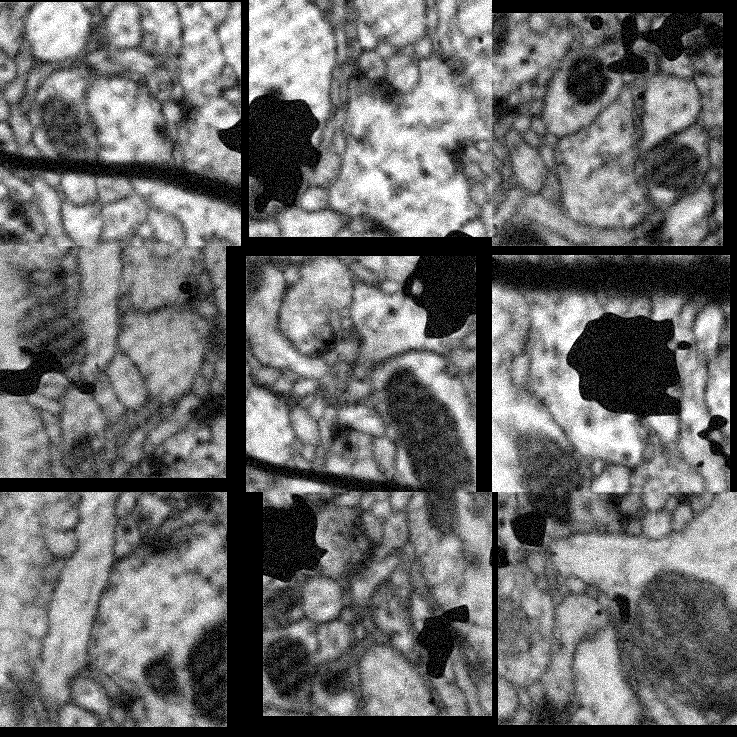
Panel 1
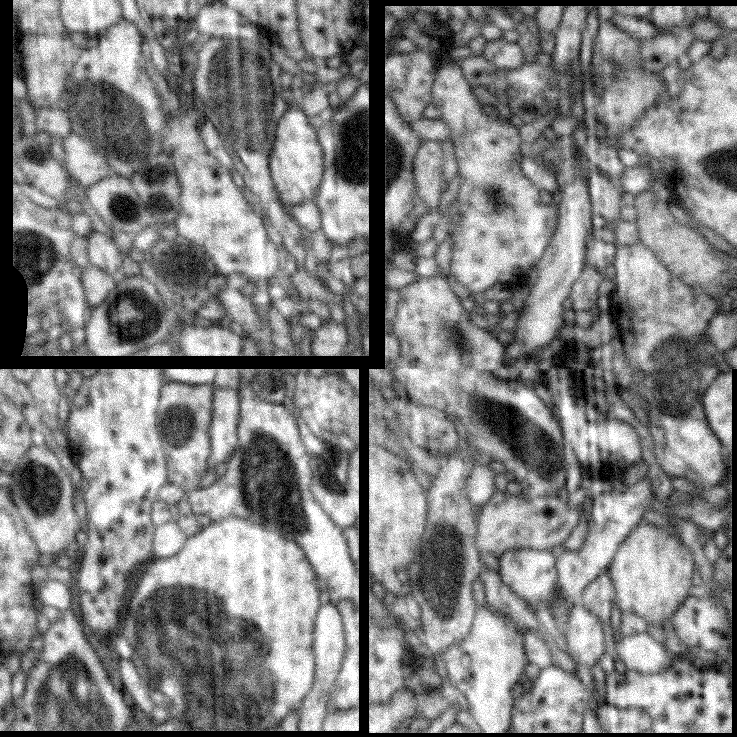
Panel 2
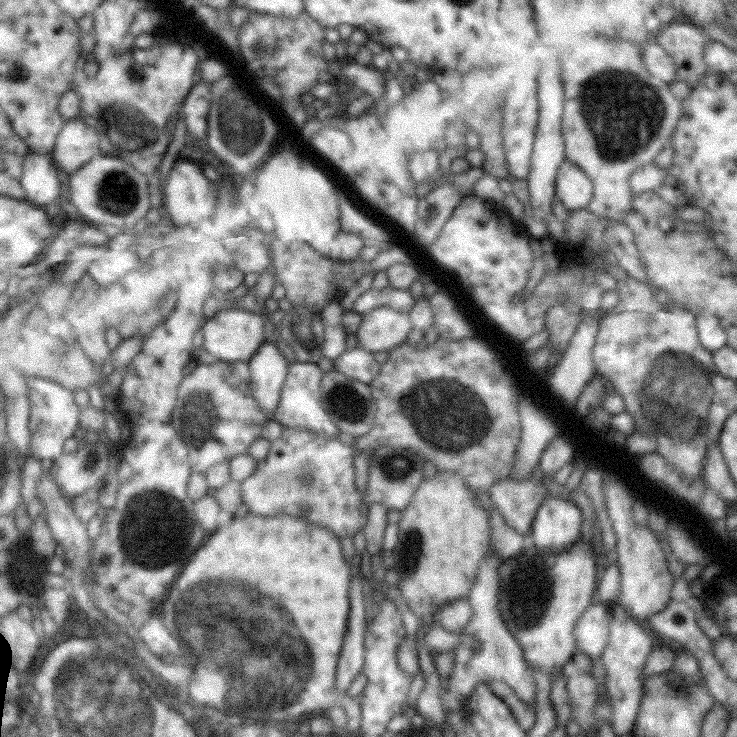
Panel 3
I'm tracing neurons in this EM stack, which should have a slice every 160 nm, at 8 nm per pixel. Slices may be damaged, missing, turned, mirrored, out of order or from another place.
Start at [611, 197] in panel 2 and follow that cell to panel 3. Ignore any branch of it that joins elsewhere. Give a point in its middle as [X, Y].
[573, 188]

